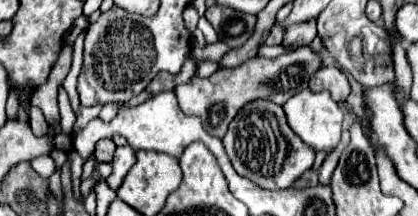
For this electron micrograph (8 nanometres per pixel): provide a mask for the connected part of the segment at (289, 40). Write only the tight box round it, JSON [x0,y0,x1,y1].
[282,21,316,49]

